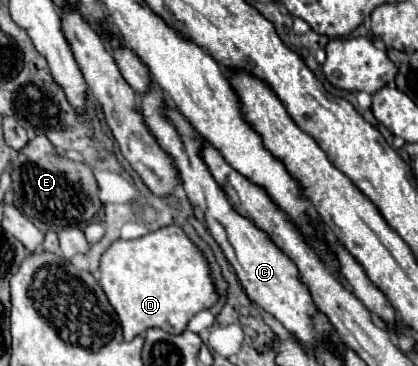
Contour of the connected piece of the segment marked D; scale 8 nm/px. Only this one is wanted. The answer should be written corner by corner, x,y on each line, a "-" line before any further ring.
165,226
137,240
115,240
101,256
99,268
99,282
121,320
125,340
133,340
149,328
181,334
197,312
219,300
205,254
179,226

